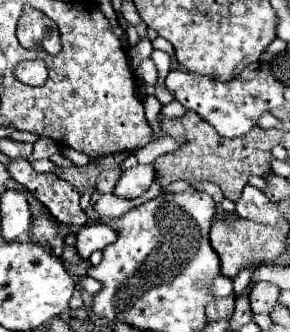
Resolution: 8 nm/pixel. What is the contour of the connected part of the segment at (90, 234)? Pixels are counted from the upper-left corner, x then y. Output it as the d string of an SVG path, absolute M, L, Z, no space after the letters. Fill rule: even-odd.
M91 222L81 226L81 230L77 232L77 252L83 258L89 258L95 250L103 250L107 244L117 240L117 232L103 222Z

